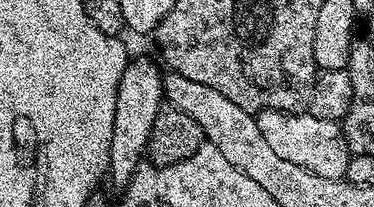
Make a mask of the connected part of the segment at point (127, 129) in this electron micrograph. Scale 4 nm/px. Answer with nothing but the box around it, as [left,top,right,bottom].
[107,57,163,191]

